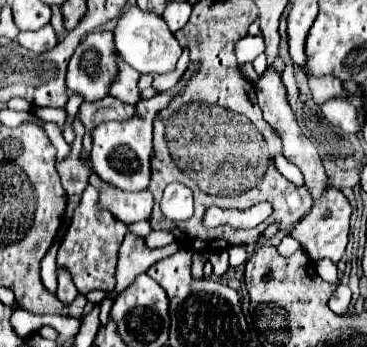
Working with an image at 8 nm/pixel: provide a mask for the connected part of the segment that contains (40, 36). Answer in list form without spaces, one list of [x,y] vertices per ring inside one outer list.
[[[47,24],[45,28],[35,30],[35,32],[19,32],[17,42],[25,50],[31,50],[31,52],[41,54],[41,52],[47,52],[49,48],[53,48],[57,44],[57,36],[55,36],[51,24]]]

